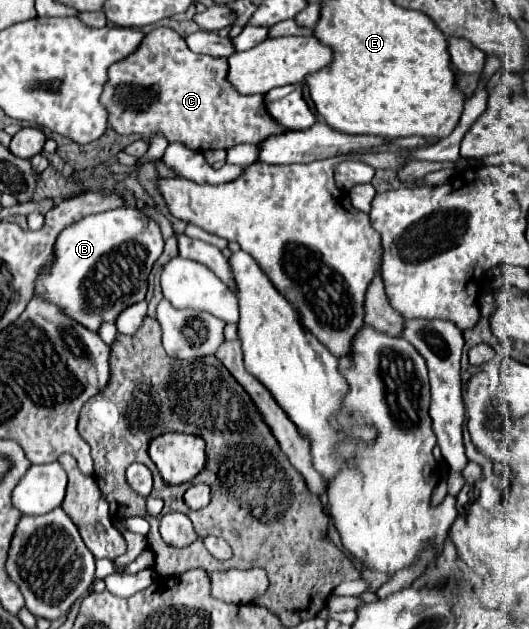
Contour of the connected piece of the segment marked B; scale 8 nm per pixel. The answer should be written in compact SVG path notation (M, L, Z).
M115 208L85 216L79 222L65 228L61 236L57 236L53 246L53 260L41 270L37 278L35 296L61 306L61 312L65 312L65 316L77 320L77 324L83 324L91 332L99 332L103 322L115 324L117 316L125 308L129 308L129 304L137 304L145 298L147 278L161 252L163 236L159 226L151 218L143 216L137 208Z

